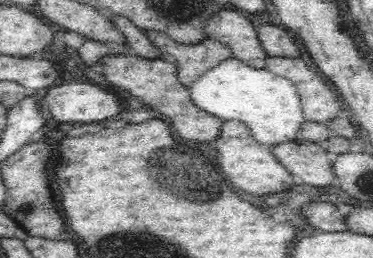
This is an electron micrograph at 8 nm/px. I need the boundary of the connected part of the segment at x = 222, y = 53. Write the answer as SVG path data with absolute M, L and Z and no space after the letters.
M151 31L147 35L167 57L179 63L179 81L186 85L191 86L221 62L234 57L231 46L215 39L209 38L197 45L187 45L176 42L165 33Z

